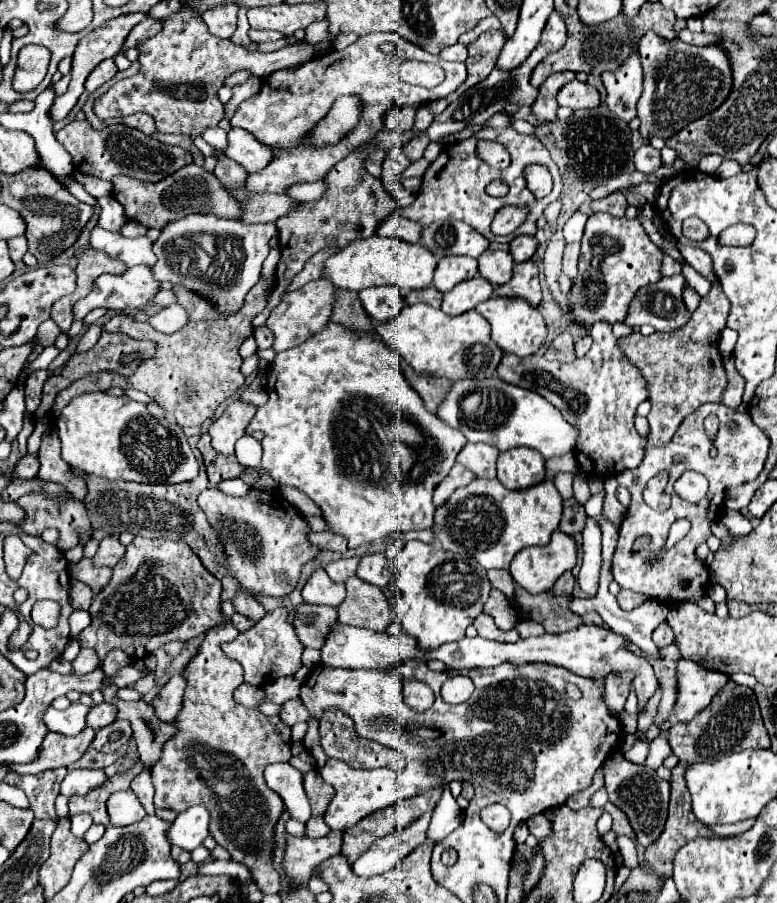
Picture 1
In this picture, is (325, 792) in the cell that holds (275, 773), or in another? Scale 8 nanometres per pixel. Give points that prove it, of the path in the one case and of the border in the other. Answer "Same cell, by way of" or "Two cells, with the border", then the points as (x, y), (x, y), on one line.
Two cells, with the border (303, 773), (303, 788), (307, 794), (307, 797), (309, 798), (309, 803), (311, 806), (311, 816)

